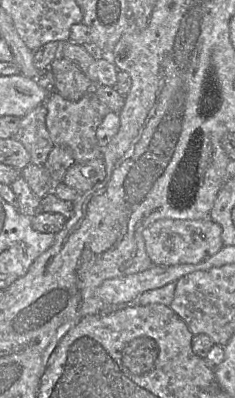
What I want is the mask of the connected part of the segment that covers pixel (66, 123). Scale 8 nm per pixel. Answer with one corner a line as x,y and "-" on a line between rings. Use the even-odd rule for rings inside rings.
94,89
78,101
69,101
56,92
50,92
45,105
47,108
46,126
55,146
70,148
75,163
84,163
102,157
103,148
98,144
96,131
111,110
98,99

